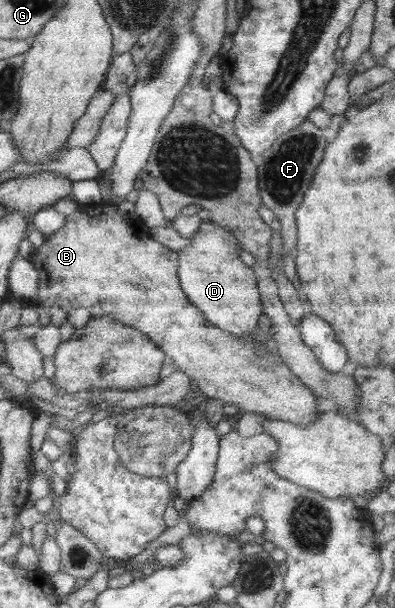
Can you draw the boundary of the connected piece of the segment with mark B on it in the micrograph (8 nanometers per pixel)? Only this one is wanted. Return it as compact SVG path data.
M103 202L93 206L80 204L74 213L65 216L65 224L62 226L62 229L54 232L49 237L45 236L44 243L38 247L38 251L34 251L34 255L32 255L30 261L35 269L38 270L38 272L42 272L44 276L44 281L40 279L40 281L38 281L38 289L36 289L36 292L38 292L36 293L38 302L42 302L42 306L48 311L52 310L52 308L61 308L68 314L71 310L76 310L76 308L86 308L86 310L90 312L91 317L112 316L114 320L118 320L118 322L121 322L126 326L137 328L140 332L146 334L154 344L157 344L165 352L166 356L172 358L175 370L182 371L192 380L196 380L198 386L196 387L195 392L201 393L206 397L220 399L224 401L224 404L226 402L235 404L240 412L256 413L262 415L266 419L283 420L297 425L310 425L310 423L318 417L318 413L322 413L318 410L318 396L314 396L314 392L312 392L308 386L302 384L297 376L292 374L292 371L282 363L281 357L278 356L277 353L260 356L255 350L254 338L248 338L248 336L246 336L246 338L238 338L238 336L232 336L230 332L226 332L226 330L223 331L210 324L210 322L202 316L202 312L198 312L198 308L186 298L186 294L184 294L182 288L180 288L180 282L178 276L176 276L176 274L178 274L178 264L176 264L176 262L178 262L177 252L172 251L170 248L152 238L146 238L144 232L139 234L138 228L136 228L136 224L134 224L134 220L131 220L128 214L120 211L120 218L116 219L109 217L103 213L103 204Z

